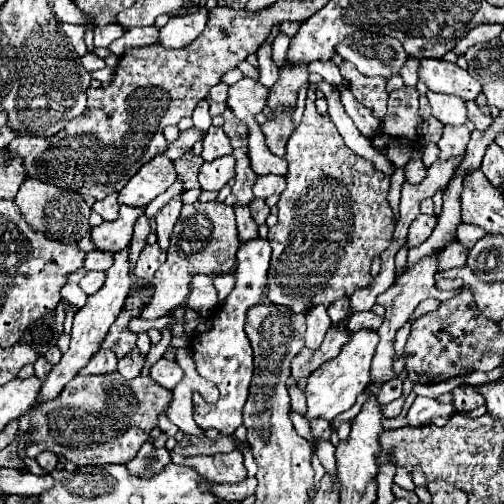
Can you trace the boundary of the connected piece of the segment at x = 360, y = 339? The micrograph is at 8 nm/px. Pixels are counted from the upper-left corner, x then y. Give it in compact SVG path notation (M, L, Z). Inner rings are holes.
M358 330L350 336L350 342L342 348L342 352L330 360L324 362L320 368L316 368L308 380L306 380L306 414L304 418L310 422L314 418L332 420L336 414L342 414L350 410L358 398L358 394L366 388L370 380L370 362L374 356L378 344L378 334L372 330Z

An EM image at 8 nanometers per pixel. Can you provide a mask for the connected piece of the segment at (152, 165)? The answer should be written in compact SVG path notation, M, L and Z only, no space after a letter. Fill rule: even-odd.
M164 154L162 156L156 156L152 162L144 164L138 170L136 176L130 178L130 182L118 194L118 200L120 200L120 204L126 204L126 206L146 206L158 194L166 192L168 186L176 178L177 174L174 172L172 162Z

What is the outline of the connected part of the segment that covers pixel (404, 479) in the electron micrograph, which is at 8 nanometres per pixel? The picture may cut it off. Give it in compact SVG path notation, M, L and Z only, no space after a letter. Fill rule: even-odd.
M397 468L394 476L394 483L408 491L413 491L415 488L412 477L403 468Z

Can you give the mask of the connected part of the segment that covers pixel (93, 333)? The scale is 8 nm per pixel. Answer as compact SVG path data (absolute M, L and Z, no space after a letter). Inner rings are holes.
M124 248L118 254L114 254L114 264L112 264L112 268L106 270L106 282L104 282L102 290L98 290L96 294L88 296L86 306L80 312L76 312L74 324L72 324L72 334L70 334L72 336L70 348L62 356L62 360L52 368L52 372L48 374L48 378L42 382L42 388L40 388L40 394L38 394L36 402L54 400L64 390L64 386L80 372L80 368L84 368L88 364L88 360L96 354L96 350L100 348L100 344L102 344L108 328L118 318L118 312L124 308L124 302L126 302L126 296L128 296L128 290L130 290L128 268L130 268L128 266L128 248Z

